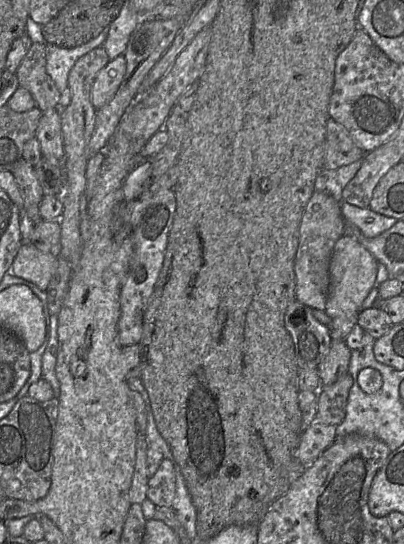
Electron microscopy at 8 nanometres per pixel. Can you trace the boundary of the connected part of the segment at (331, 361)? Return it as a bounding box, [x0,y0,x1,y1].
[318,340,352,386]

